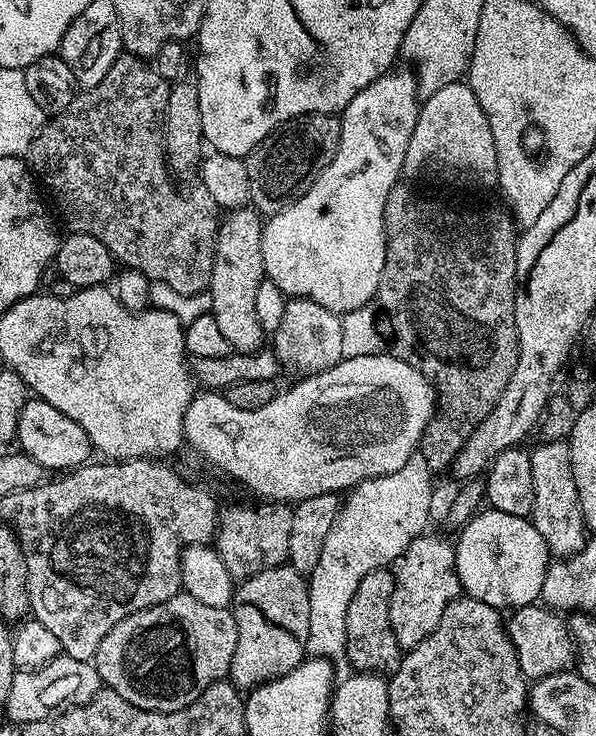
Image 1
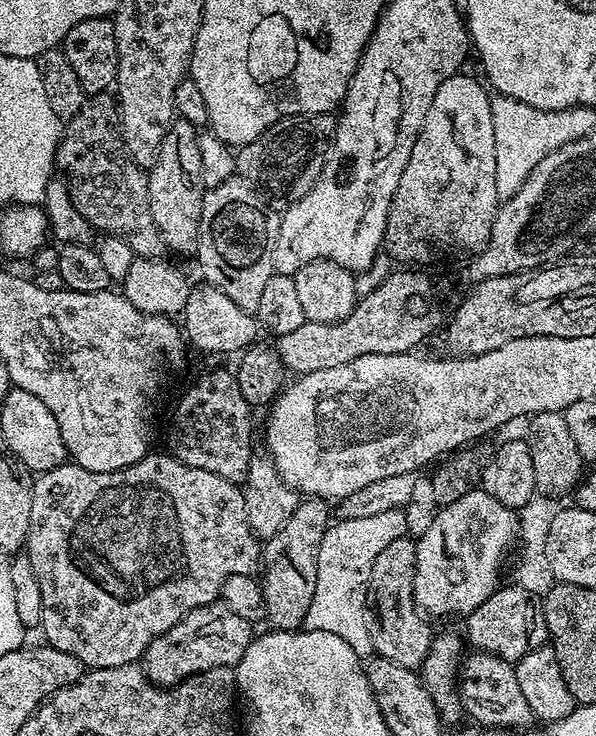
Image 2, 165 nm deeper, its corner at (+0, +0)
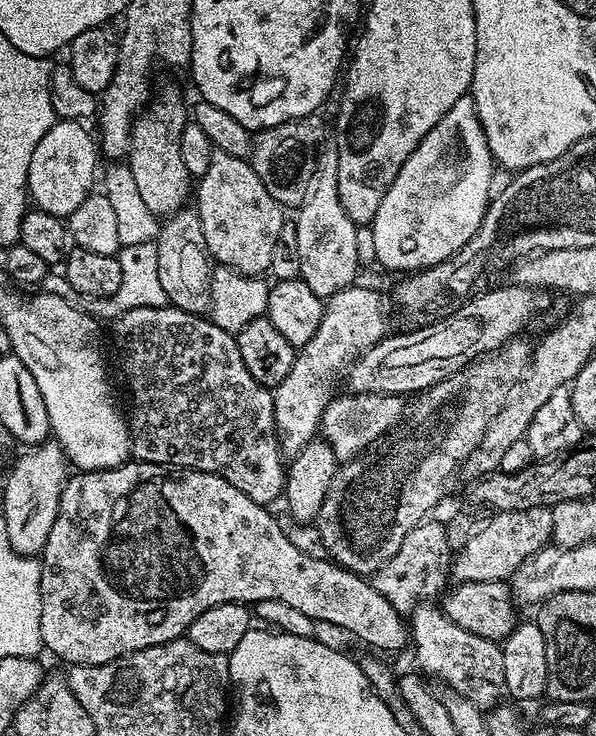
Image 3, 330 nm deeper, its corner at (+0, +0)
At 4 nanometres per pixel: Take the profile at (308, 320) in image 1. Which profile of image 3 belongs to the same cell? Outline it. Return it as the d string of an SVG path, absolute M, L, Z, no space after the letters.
M328 146L321 151L314 166L314 178L306 198L294 212L296 226L296 245L300 263L299 279L314 290L321 298L338 294L343 288L357 283L356 271L361 271L358 260L355 232L358 225L346 214L342 198L338 198L338 154L335 147Z

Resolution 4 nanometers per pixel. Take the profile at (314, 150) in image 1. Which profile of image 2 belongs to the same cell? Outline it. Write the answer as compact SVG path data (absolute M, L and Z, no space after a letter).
M332 112L313 116L287 116L274 122L254 142L239 145L236 152L236 171L239 179L256 189L268 204L283 210L302 198L320 179L328 149L336 134L337 117Z

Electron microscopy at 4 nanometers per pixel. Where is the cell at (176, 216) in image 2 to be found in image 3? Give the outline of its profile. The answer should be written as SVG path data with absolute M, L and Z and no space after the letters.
M192 206L179 208L159 225L154 243L158 250L158 278L162 281L162 290L166 290L168 304L187 312L207 313L210 309L208 284L212 281L214 264L202 234L200 213Z

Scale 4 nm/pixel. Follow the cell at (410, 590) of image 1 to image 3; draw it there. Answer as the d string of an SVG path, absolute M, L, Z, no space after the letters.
M535 508L529 512L498 512L491 518L493 520L486 521L484 526L477 527L466 546L455 553L450 569L453 581L462 584L507 581L518 570L518 566L522 566L522 562L526 562L528 557L552 539L554 518L551 508Z

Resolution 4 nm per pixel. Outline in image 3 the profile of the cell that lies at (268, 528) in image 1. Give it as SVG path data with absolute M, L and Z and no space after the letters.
M355 284L343 288L338 294L327 297L324 306L322 322L318 330L310 338L310 342L297 351L294 365L290 373L273 389L272 401L274 402L274 418L276 419L276 435L280 438L280 450L285 457L293 458L303 450L310 440L317 439L318 429L322 424L324 407L333 399L331 392L333 381L340 377L359 360L360 356L372 346L383 340L387 334L386 329L390 324L390 308L383 296L376 290Z

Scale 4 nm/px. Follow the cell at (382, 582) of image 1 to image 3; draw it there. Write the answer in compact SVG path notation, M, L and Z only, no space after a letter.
M429 518L423 524L414 526L406 538L402 538L402 546L398 546L398 554L390 558L371 577L372 584L401 614L411 613L421 602L431 601L431 596L439 597L445 591L450 580L450 569L454 559L454 551L447 545L446 528L435 518Z

